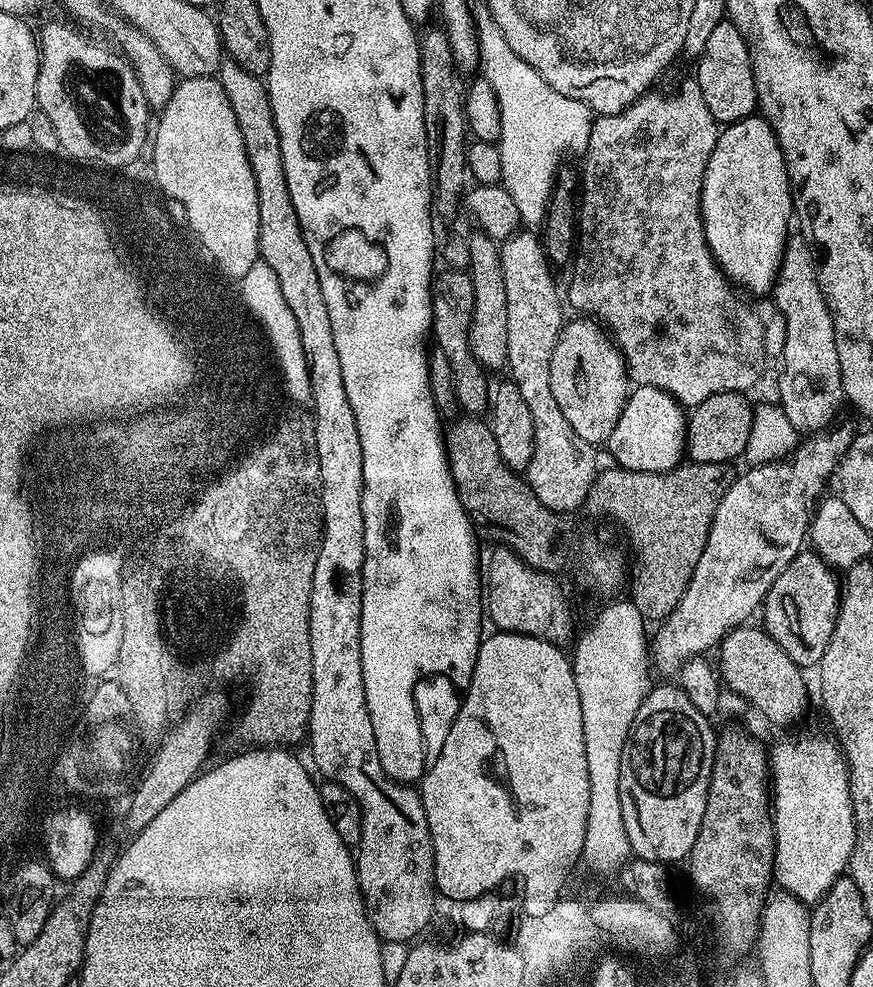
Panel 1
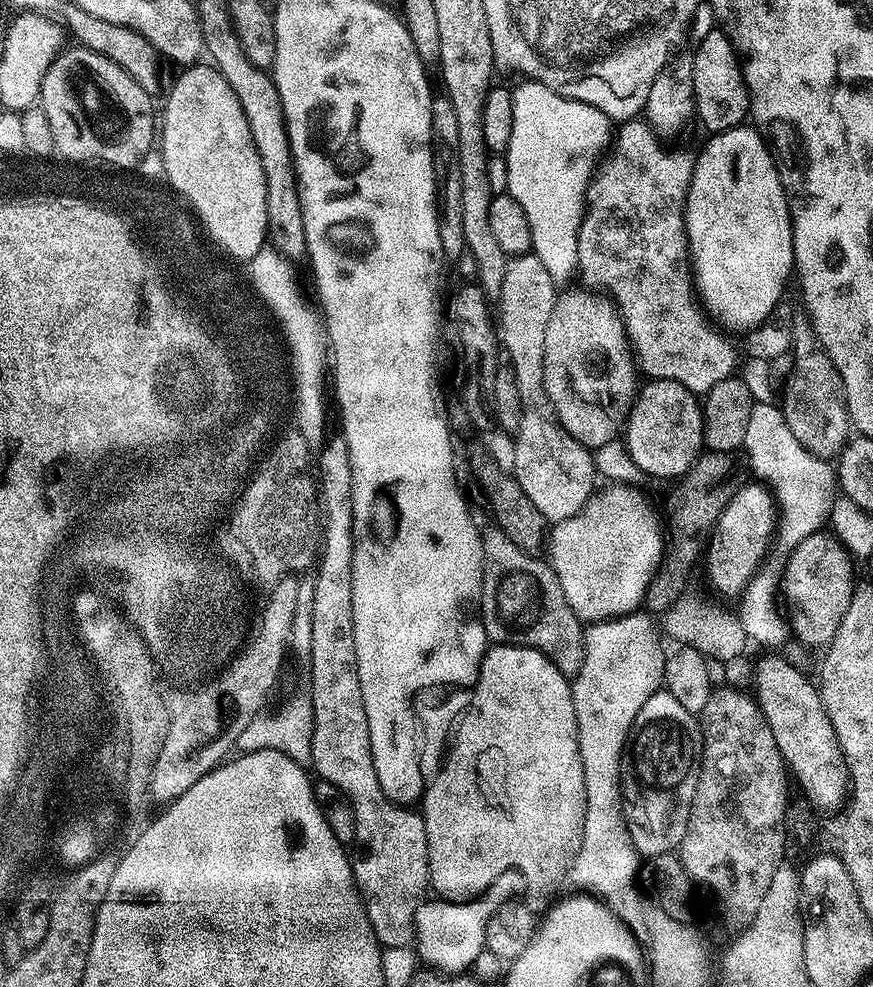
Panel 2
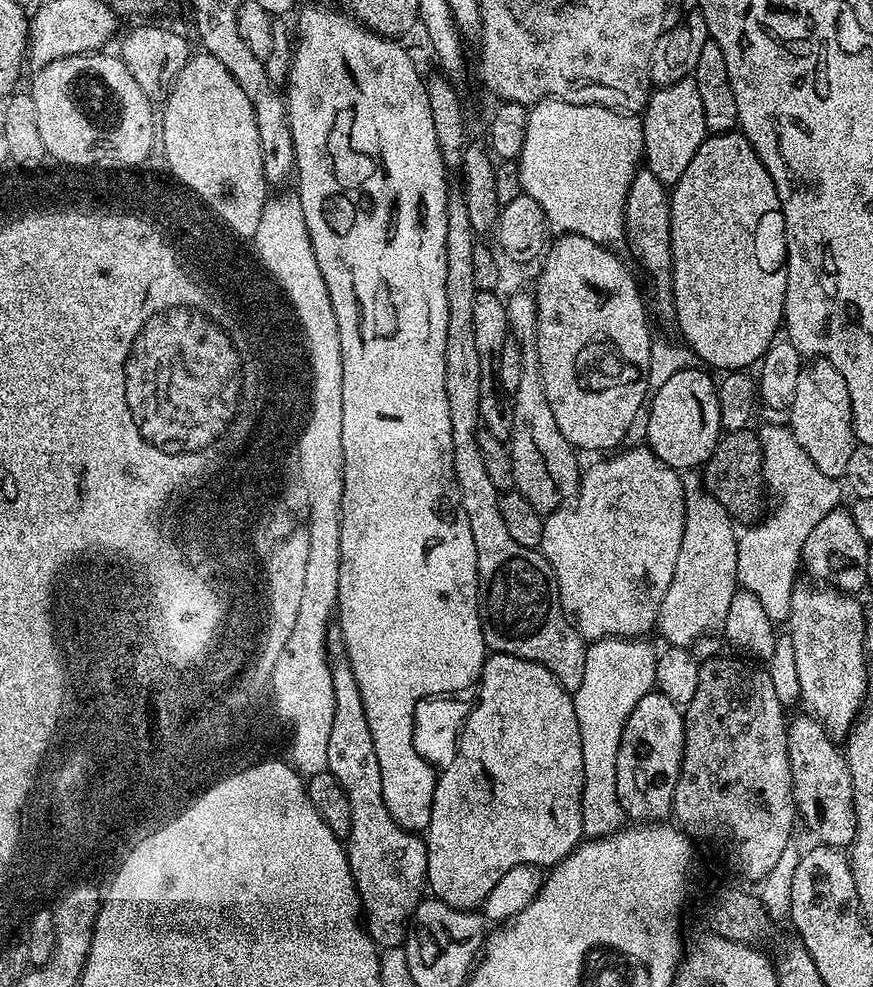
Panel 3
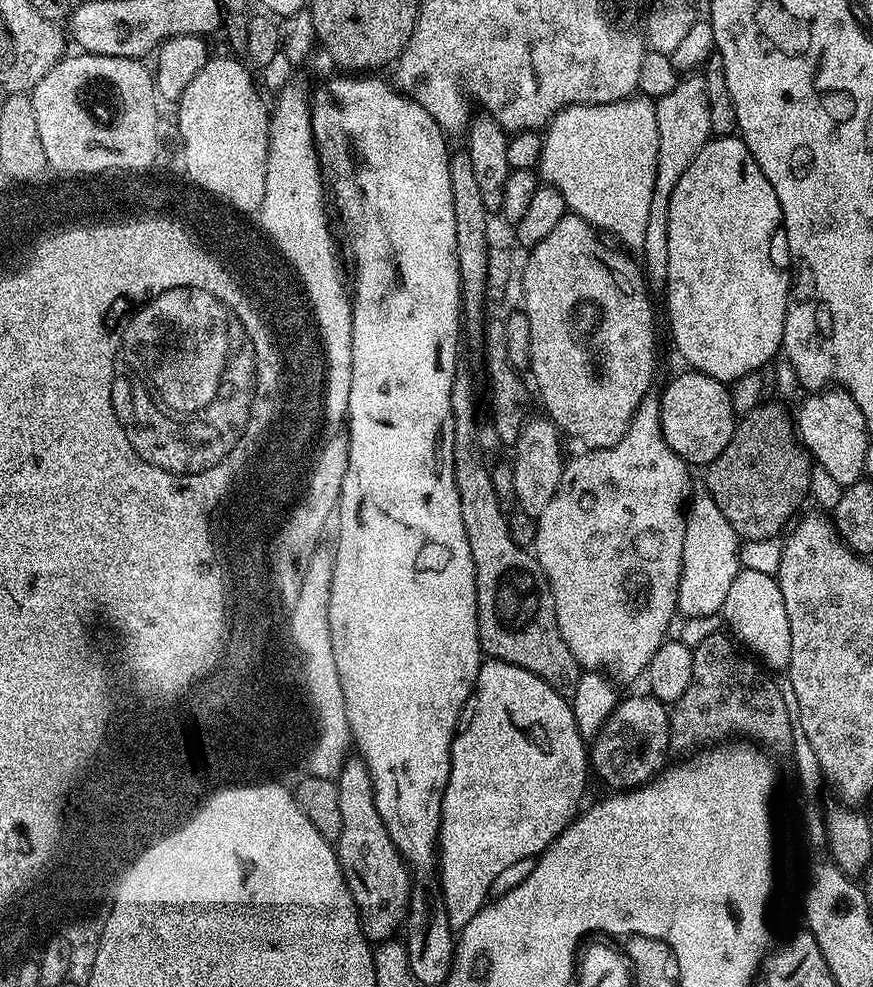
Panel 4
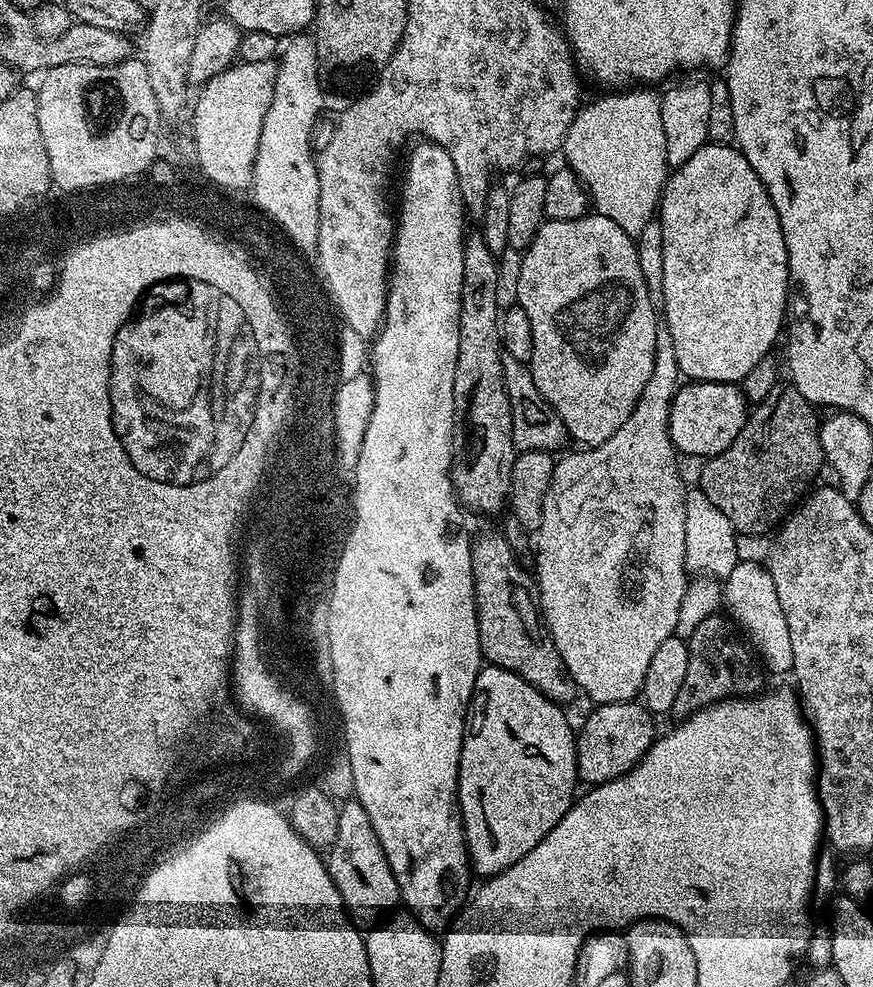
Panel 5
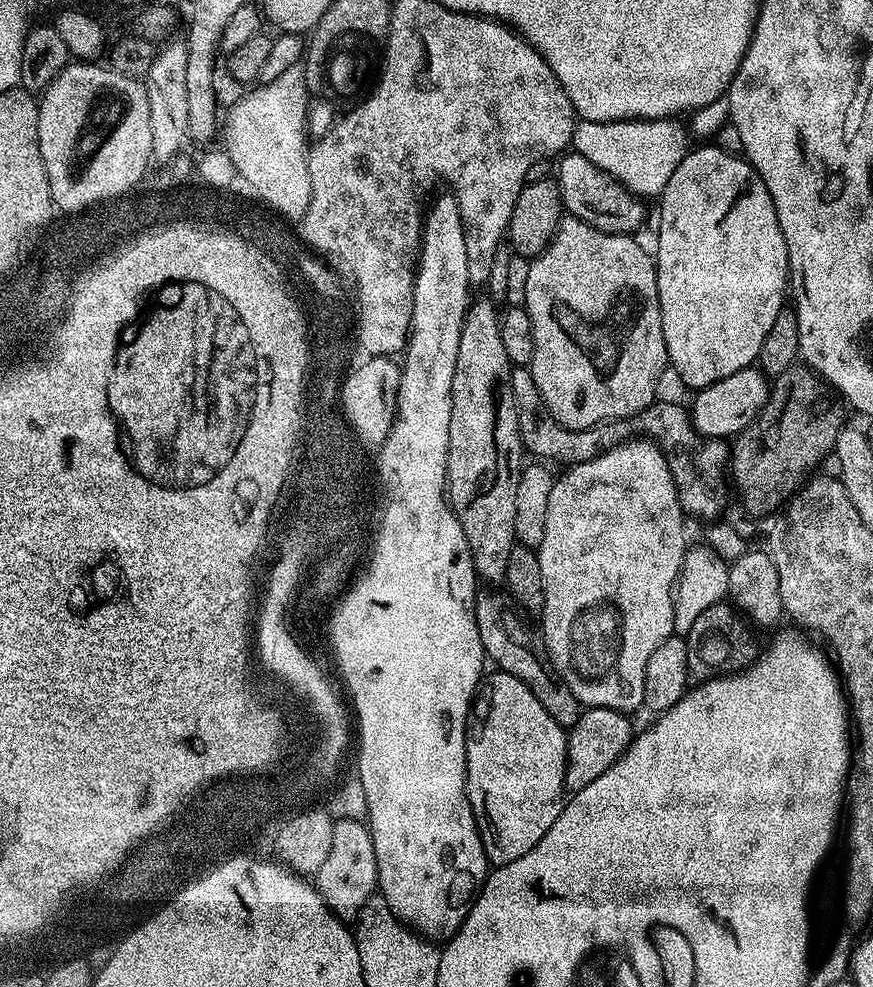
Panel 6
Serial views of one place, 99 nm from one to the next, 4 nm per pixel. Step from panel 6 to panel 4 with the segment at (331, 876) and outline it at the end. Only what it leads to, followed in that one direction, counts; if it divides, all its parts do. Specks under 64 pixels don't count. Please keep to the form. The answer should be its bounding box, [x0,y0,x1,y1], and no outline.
[335,755,414,942]

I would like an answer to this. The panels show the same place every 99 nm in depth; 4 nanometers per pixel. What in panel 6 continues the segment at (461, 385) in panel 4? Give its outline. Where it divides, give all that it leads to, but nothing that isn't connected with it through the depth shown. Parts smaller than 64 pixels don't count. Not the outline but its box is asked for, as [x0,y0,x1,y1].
[476,590,582,729]

